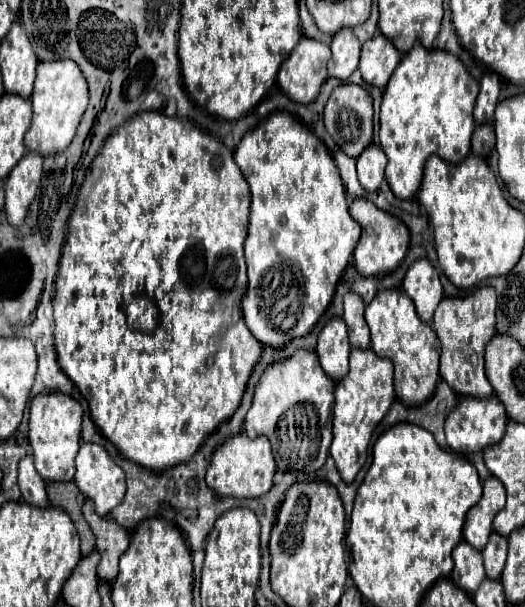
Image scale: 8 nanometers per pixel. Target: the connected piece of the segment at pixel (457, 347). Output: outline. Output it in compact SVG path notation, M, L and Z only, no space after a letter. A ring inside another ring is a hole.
M480 287L470 297L444 297L434 313L434 331L440 339L440 375L458 393L492 393L484 373L484 347L494 337L496 293L492 287Z

